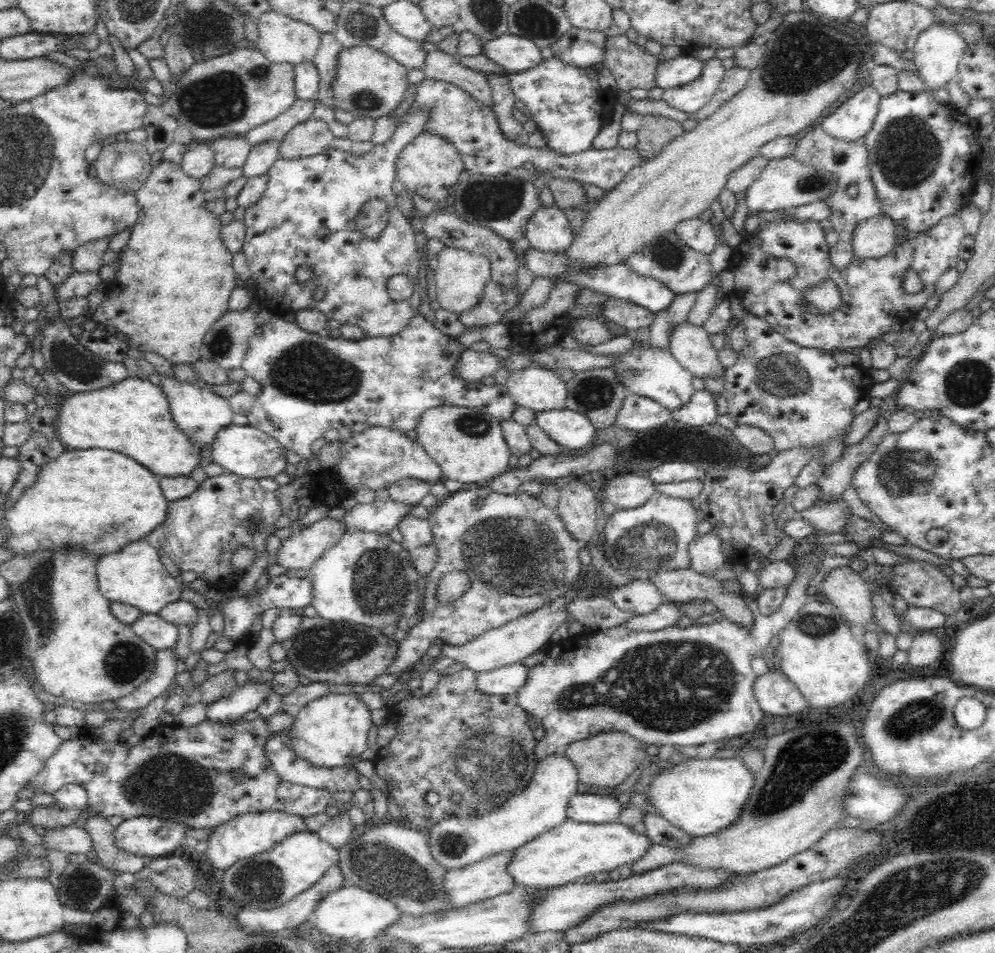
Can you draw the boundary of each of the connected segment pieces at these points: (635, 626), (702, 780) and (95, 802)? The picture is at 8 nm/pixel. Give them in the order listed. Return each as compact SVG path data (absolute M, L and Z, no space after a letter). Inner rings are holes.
M664 602L652 612L635 615L622 625L633 632L654 632L675 625L680 619L680 607L675 602Z
M690 758L674 768L660 770L648 784L645 798L670 824L681 828L686 834L701 837L733 825L750 796L756 777L747 770L741 758Z
M279 711L276 714L270 715L267 718L258 717L255 720L243 720L238 719L232 721L231 725L222 725L219 722L212 722L210 719L203 720L198 724L195 724L191 727L182 727L176 723L166 725L159 724L157 728L152 729L149 734L145 736L138 744L134 744L132 747L127 745L122 745L117 741L108 741L102 742L100 739L97 739L94 735L85 735L82 734L77 739L73 740L63 740L58 746L57 751L54 752L54 756L50 756L44 764L44 768L41 772L38 772L38 776L34 776L34 780L28 781L25 784L25 788L28 790L35 790L40 794L46 793L55 793L57 790L60 790L61 786L65 784L78 784L83 786L87 790L87 806L88 809L94 811L104 817L107 816L121 816L123 819L133 819L134 817L139 816L154 816L161 818L162 820L176 820L180 824L185 824L189 828L214 828L219 824L224 824L227 820L233 819L236 815L246 814L249 812L258 812L258 811L284 811L288 814L295 814L306 818L309 816L317 815L318 813L324 812L327 809L328 805L333 805L333 799L330 795L330 791L321 790L319 788L312 788L309 786L292 784L287 780L282 779L270 765L268 757L265 753L265 742L269 740L270 737L273 737L273 734L279 733L280 731L290 732L292 723L294 722L294 717L287 713L282 713ZM238 770L243 770L243 779L238 779Z

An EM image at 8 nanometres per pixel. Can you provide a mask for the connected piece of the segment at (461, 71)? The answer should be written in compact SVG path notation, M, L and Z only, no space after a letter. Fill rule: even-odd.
M440 49L426 52L423 68L425 77L442 80L469 92L478 102L492 108L492 87L486 73L464 66L457 56L446 54Z

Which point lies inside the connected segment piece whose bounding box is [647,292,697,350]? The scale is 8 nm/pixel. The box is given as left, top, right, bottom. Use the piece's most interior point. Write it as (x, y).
(665, 320)

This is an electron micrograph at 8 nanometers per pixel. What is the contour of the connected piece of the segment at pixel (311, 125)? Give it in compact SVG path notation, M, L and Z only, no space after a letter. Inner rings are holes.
M310 117L283 136L280 158L293 160L322 154L335 145L335 140L326 122Z

